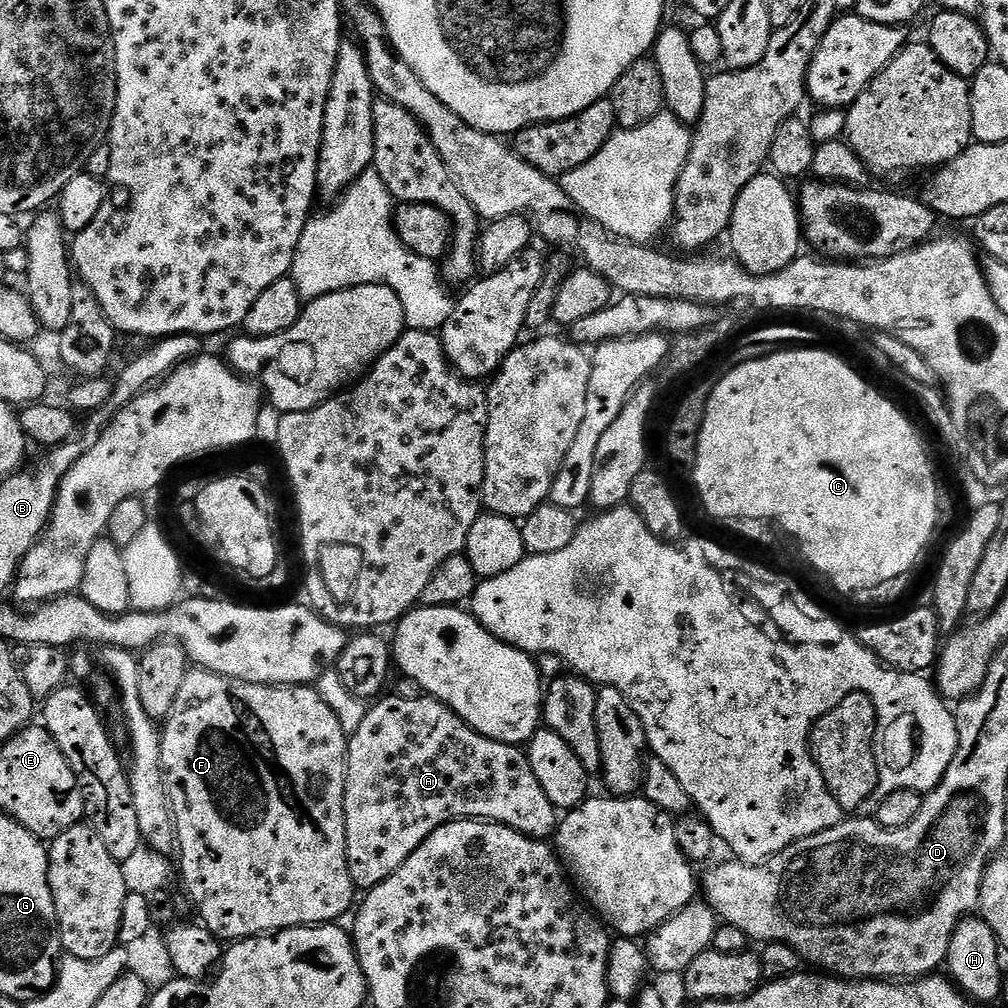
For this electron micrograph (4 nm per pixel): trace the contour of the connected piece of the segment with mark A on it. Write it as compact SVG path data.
M427 694L415 695L385 695L377 699L369 707L366 718L362 718L362 726L348 736L348 763L344 769L346 850L350 878L360 890L378 886L390 878L434 830L452 820L505 824L515 832L543 841L547 841L558 827L558 810L550 798L542 794L527 751L514 744L486 738L440 700Z

